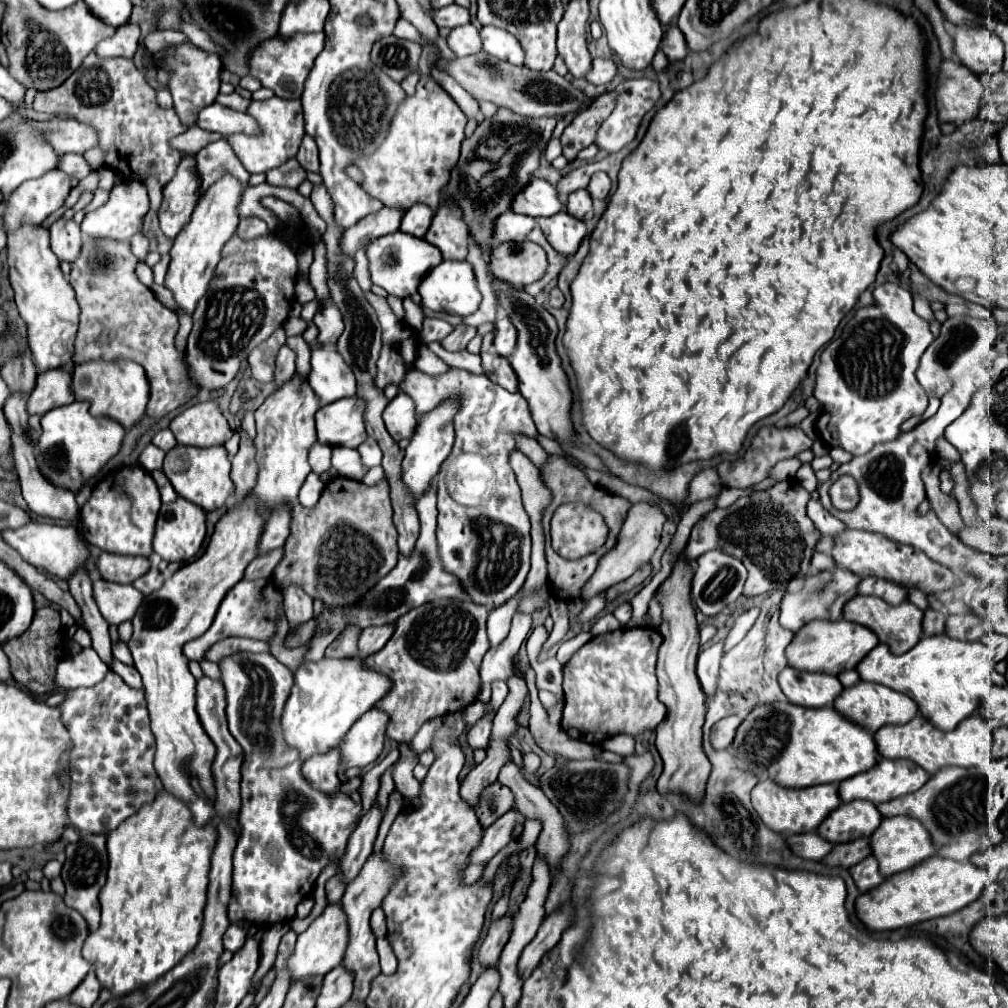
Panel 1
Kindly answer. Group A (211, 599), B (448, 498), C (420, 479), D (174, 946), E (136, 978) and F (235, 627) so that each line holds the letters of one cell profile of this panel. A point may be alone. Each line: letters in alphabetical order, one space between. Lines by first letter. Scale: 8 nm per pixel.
A
B
C
D E
F

